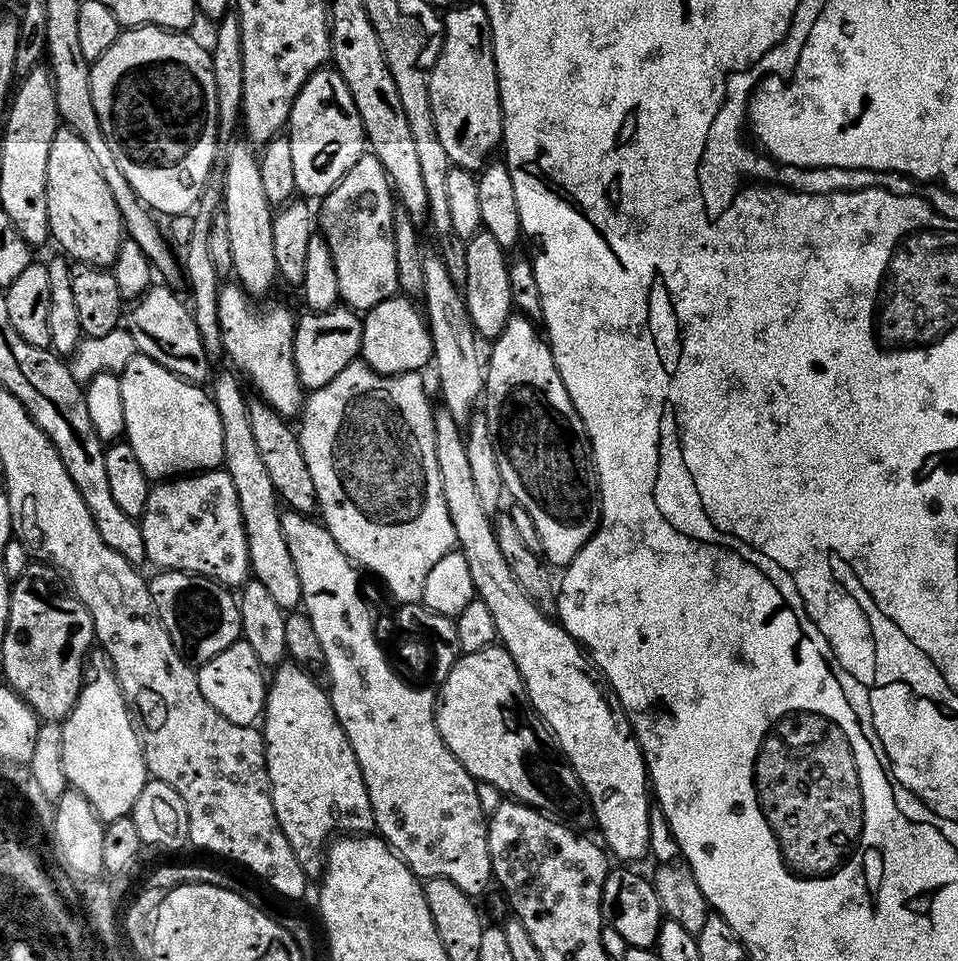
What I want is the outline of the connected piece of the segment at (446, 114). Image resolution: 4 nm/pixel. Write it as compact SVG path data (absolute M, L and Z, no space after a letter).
M483 3L464 4L453 6L443 13L444 16L444 41L440 44L440 57L436 60L436 65L433 66L432 72L427 73L428 77L428 93L430 94L430 110L434 114L434 130L438 130L438 142L442 142L446 154L450 158L453 166L465 168L467 172L479 173L480 169L485 164L489 163L492 151L501 147L504 139L504 111L500 105L500 83L498 82L498 74L496 73L496 63L494 62L494 50L492 49L492 27L490 26L490 18L486 14Z

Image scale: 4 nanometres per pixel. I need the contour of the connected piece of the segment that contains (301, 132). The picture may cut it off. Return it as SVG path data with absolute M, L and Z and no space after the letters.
M335 67L319 68L304 83L288 115L286 135L294 158L296 190L304 198L327 196L338 181L344 179L350 166L365 155L366 141L358 106L354 106L350 86L346 86Z

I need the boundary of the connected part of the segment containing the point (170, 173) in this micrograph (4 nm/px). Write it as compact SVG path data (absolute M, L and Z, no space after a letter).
M132 26L121 31L114 46L110 46L102 58L91 61L94 110L98 110L98 122L102 122L102 134L106 134L106 142L110 142L110 151L122 174L126 174L126 182L134 186L149 209L168 212L169 217L195 209L196 201L213 175L212 163L216 160L218 145L218 94L214 90L212 57L205 45L203 48L188 35L192 34L155 26Z

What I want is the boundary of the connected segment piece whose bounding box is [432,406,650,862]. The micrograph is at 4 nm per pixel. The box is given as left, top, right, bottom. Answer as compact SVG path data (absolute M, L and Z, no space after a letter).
M440 406L433 411L434 446L438 458L438 474L442 478L442 494L446 498L446 510L450 514L450 522L454 526L458 550L470 565L470 576L474 578L476 596L490 610L494 617L494 626L499 643L514 658L514 666L518 666L518 674L522 678L524 688L528 692L528 700L536 707L536 712L548 726L548 731L556 735L556 743L560 745L565 760L578 774L582 786L592 803L592 814L595 827L600 827L599 839L603 847L620 862L636 862L649 855L650 818L650 781L648 768L644 764L644 755L640 743L632 735L632 724L624 709L620 707L615 696L611 695L599 671L576 639L566 631L563 624L557 622L549 613L543 612L530 597L518 586L510 566L506 566L506 558L502 558L502 550L498 550L498 538L493 517L482 510L482 501L478 498L478 489L474 486L474 474L470 471L470 461L466 459L466 446L462 426L454 422L450 410Z

